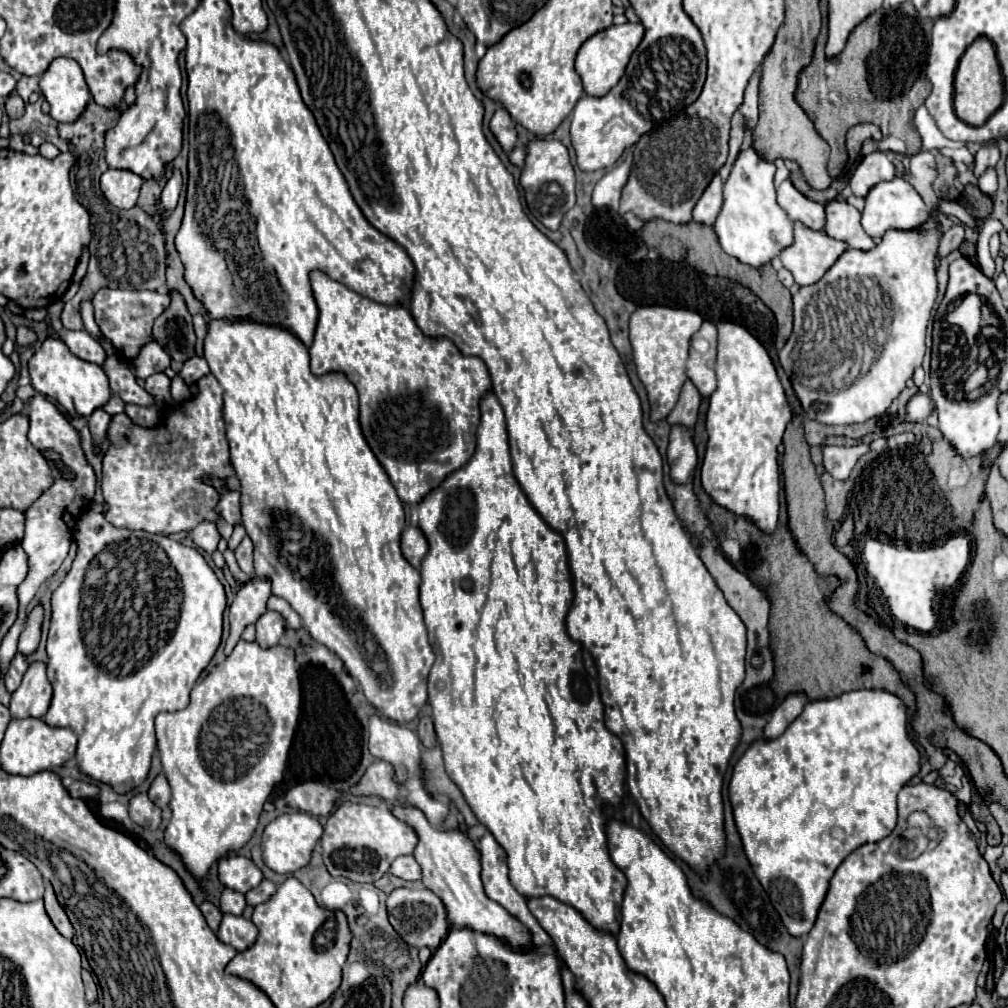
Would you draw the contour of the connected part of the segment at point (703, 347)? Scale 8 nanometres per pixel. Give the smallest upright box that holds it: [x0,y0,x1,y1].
[686,321,716,397]

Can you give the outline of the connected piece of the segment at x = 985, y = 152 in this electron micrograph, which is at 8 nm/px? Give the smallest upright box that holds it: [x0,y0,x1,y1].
[974,143,1000,177]

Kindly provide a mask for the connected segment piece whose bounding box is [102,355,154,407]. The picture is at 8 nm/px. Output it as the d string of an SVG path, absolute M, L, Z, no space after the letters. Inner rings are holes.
M110 355L104 361L102 369L104 369L104 373L110 381L110 389L114 393L118 393L124 403L136 403L136 405L142 405L142 407L154 405L154 397L144 387L138 385L128 363L120 355Z

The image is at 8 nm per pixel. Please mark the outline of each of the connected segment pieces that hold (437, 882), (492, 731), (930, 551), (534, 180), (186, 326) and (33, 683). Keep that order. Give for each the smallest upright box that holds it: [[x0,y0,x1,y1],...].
[[390,803,530,949],[418,393,626,935],[861,535,970,631],[520,139,576,229],[154,291,196,363],[10,661,52,719]]

